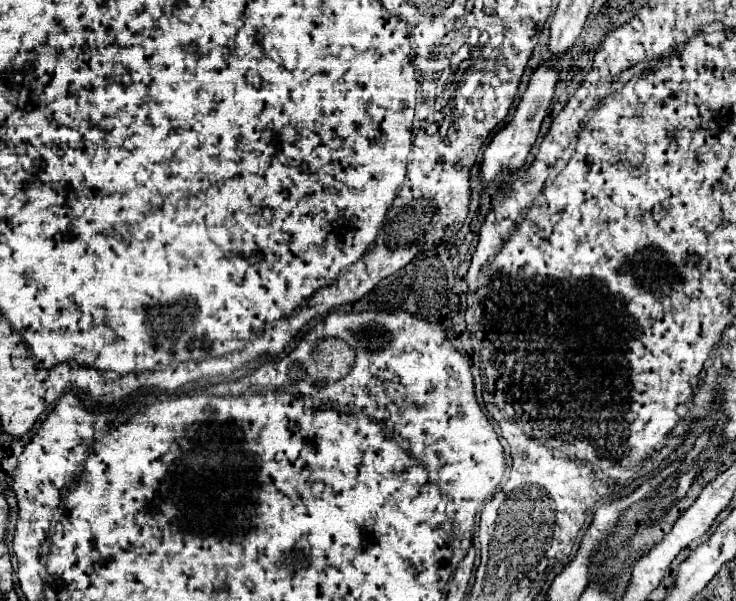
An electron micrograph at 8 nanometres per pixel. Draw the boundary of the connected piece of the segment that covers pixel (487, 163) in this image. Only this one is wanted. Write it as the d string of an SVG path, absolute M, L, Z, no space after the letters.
M556 58L540 64L534 70L534 74L532 74L532 78L528 82L528 88L522 94L520 104L516 106L514 118L494 136L494 140L490 142L490 146L484 152L484 162L482 162L482 172L480 172L484 184L492 182L502 170L508 170L508 172L518 170L524 164L532 144L536 142L536 136L540 132L540 124L542 124L542 120L544 120L546 112L548 112L548 106L550 106L550 102L554 98L554 88L558 84L558 80L560 78L558 78L558 62L556 62Z

